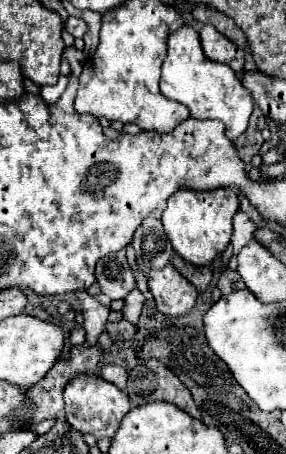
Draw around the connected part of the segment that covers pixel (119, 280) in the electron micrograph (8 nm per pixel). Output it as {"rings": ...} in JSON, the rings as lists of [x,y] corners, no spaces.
{"rings":[[[126,250],[104,256],[96,264],[96,280],[108,298],[124,300],[136,288],[136,278],[128,266]]]}

